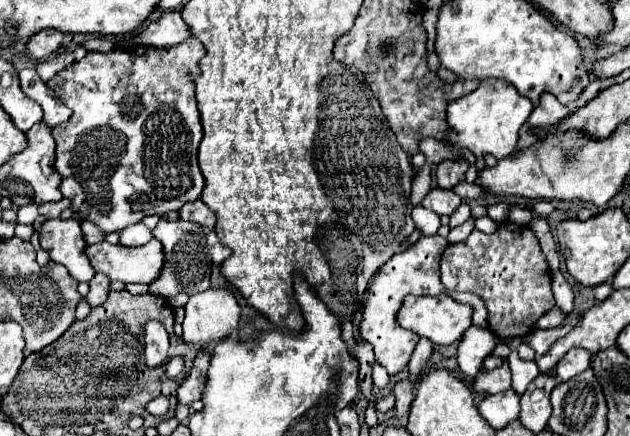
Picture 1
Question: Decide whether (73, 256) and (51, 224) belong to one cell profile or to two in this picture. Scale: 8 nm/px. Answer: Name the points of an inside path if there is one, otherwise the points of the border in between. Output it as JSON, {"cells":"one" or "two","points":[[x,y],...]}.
{"cells":"one","points":[[65,230]]}

